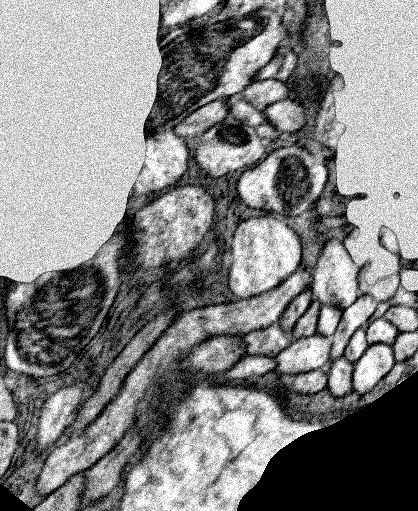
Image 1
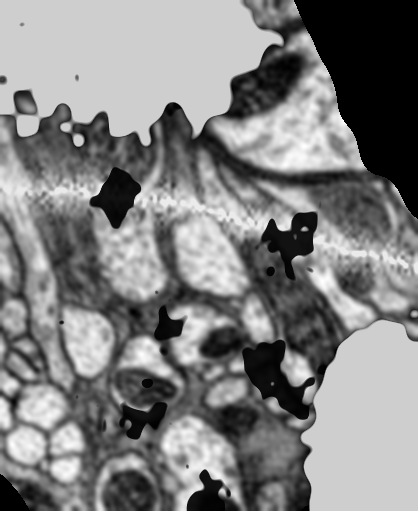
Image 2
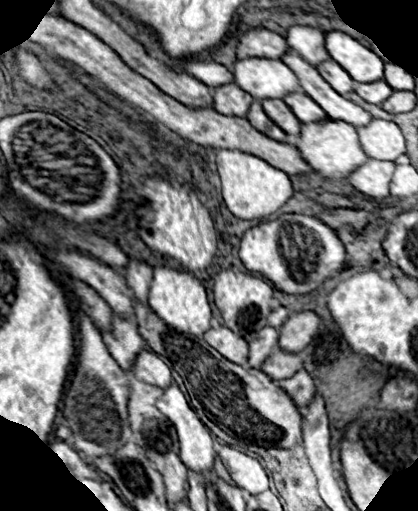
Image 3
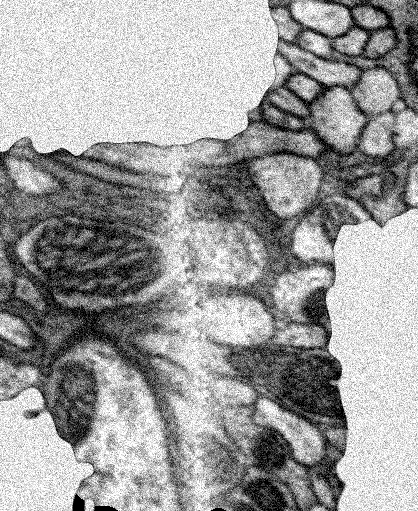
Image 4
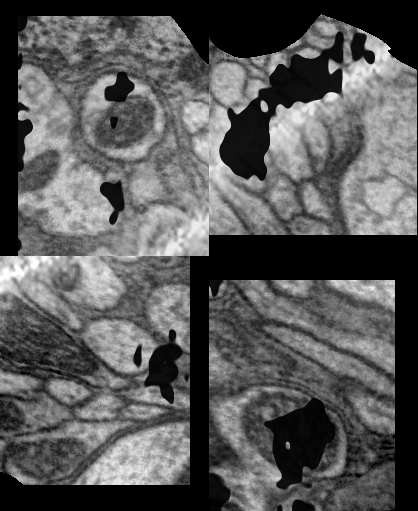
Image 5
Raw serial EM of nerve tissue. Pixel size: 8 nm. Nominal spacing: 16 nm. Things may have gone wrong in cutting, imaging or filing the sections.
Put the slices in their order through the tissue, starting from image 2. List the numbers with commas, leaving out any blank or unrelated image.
2, 3, 4, 1, 5

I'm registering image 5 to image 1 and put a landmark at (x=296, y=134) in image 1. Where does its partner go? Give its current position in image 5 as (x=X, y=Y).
(x=122, y=254)

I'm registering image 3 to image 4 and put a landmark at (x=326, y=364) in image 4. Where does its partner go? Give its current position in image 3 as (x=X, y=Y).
(x=239, y=383)

